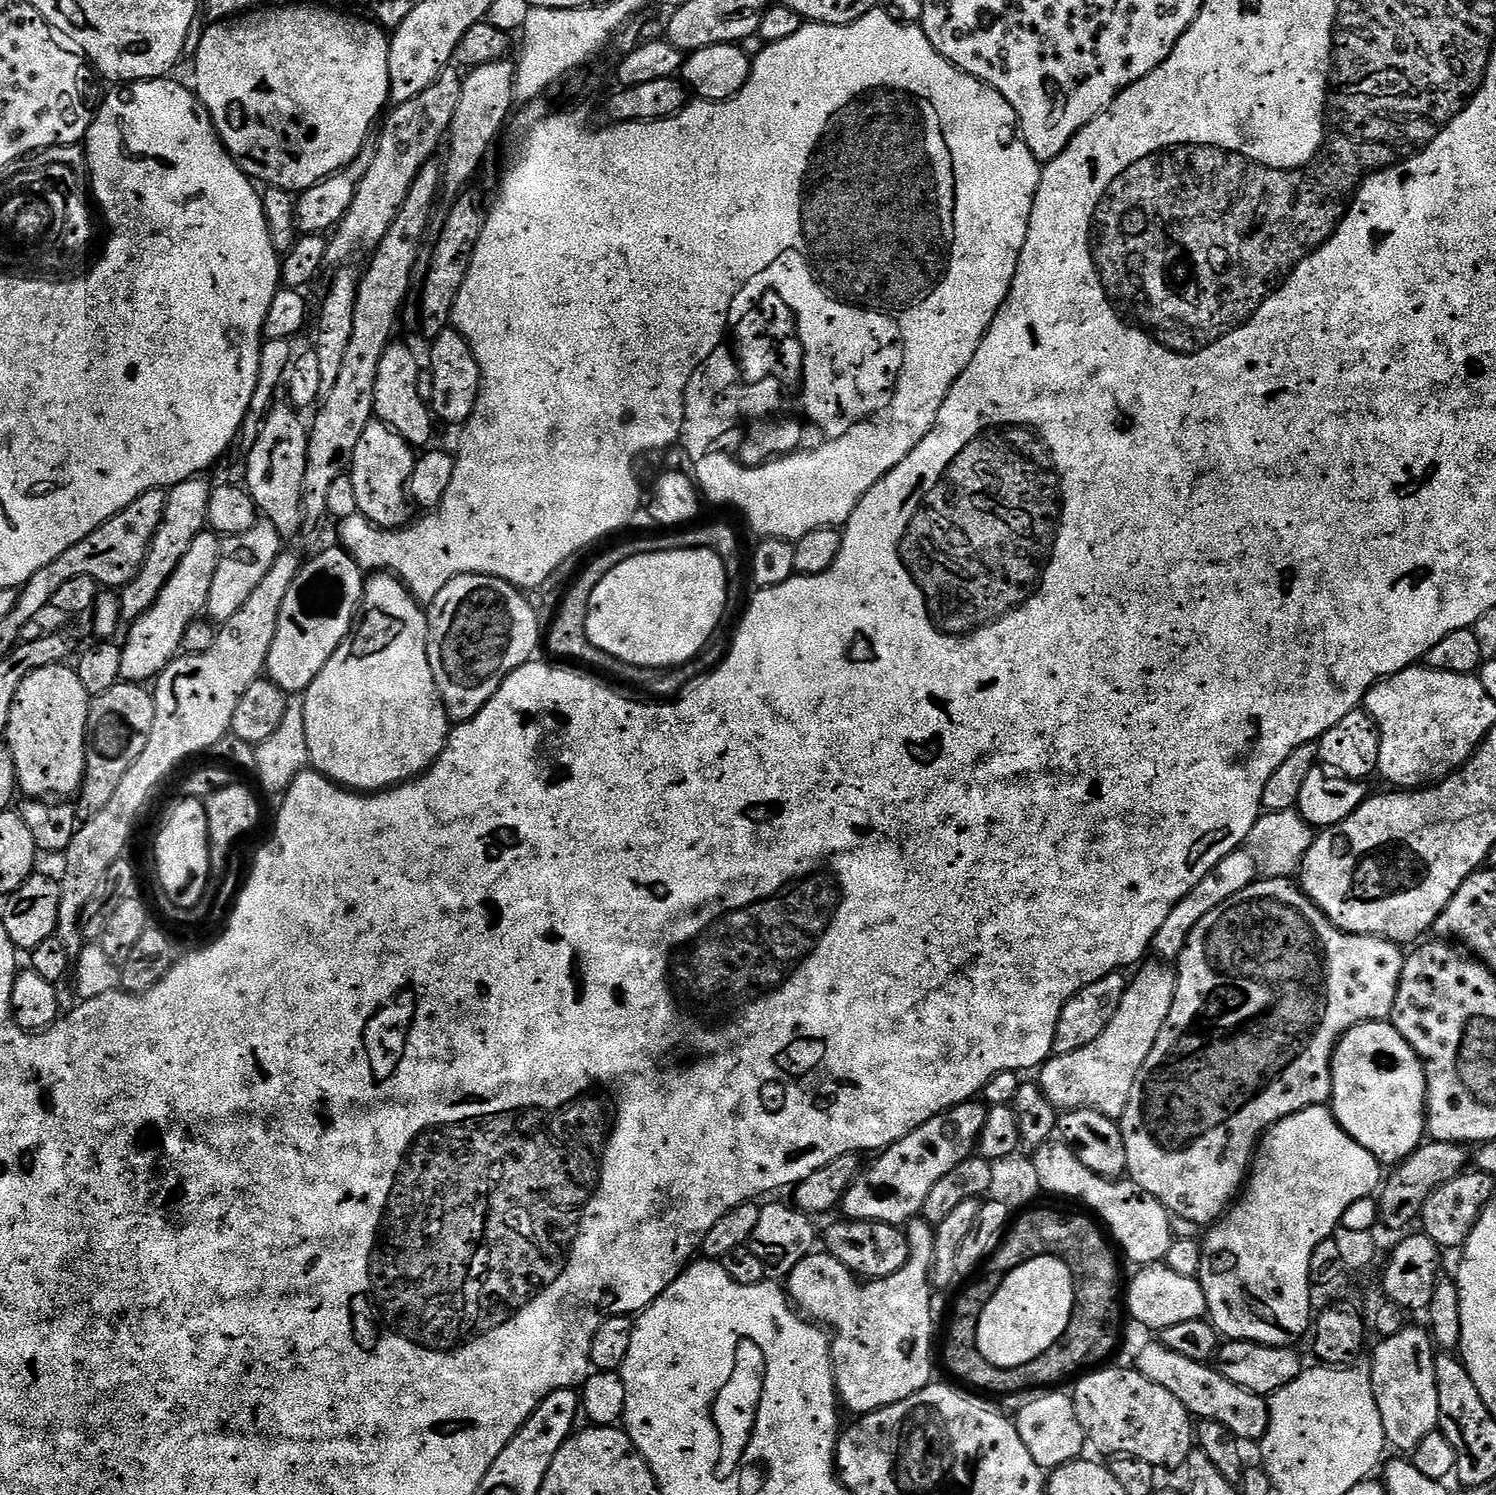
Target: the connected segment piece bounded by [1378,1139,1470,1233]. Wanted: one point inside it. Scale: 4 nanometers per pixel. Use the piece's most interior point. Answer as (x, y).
(1403, 1194)

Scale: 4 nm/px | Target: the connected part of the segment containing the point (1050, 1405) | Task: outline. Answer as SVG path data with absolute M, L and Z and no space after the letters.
M1048 1392L1045 1396L1033 1395L1029 1404L1020 1408L1020 1413L1014 1416L1014 1423L1022 1442L1026 1442L1026 1450L1045 1470L1055 1470L1072 1460L1079 1460L1085 1455L1086 1441L1082 1422L1078 1422L1078 1414L1074 1410L1071 1395L1065 1392Z

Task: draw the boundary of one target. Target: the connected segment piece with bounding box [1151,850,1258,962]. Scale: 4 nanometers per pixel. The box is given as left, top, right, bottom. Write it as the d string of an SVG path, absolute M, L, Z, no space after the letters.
M1237 850L1231 852L1226 858L1222 858L1222 862L1216 865L1216 870L1206 874L1206 878L1202 878L1202 882L1198 882L1198 886L1194 886L1194 890L1190 890L1186 894L1186 898L1182 898L1182 902L1178 902L1178 906L1174 906L1174 910L1170 910L1166 922L1162 922L1158 934L1152 939L1151 951L1157 952L1160 955L1157 957L1161 961L1179 961L1194 926L1198 926L1198 922L1202 922L1202 918L1206 918L1206 914L1210 914L1210 910L1218 910L1218 906L1222 906L1222 902L1234 898L1234 894L1246 890L1246 886L1256 883L1257 879L1258 861L1251 851Z

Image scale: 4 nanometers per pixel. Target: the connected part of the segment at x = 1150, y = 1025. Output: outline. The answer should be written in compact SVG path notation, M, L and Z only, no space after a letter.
M1155 962L1139 965L1136 977L1131 977L1126 994L1122 998L1122 1006L1118 1006L1118 1014L1114 1014L1114 1022L1090 1042L1090 1046L1082 1046L1082 1050L1074 1050L1074 1054L1053 1055L1044 1061L1039 1069L1038 1083L1040 1089L1046 1094L1048 1101L1058 1110L1073 1112L1079 1108L1093 1108L1102 1114L1113 1118L1123 1116L1126 1106L1132 1099L1138 1088L1140 1071L1150 1058L1150 1050L1154 1050L1154 1042L1158 1042L1158 1034L1162 1034L1162 1026L1170 1014L1170 1006L1174 1006L1174 994L1176 993L1176 973L1167 963Z

